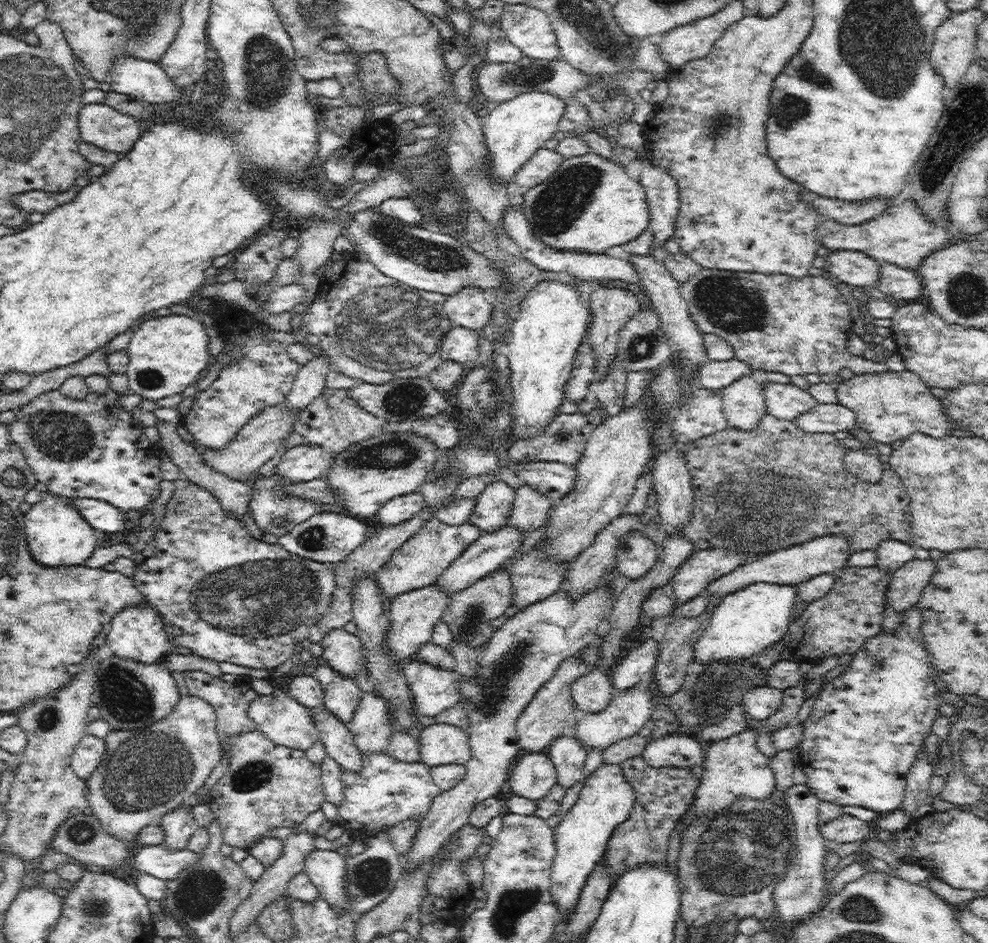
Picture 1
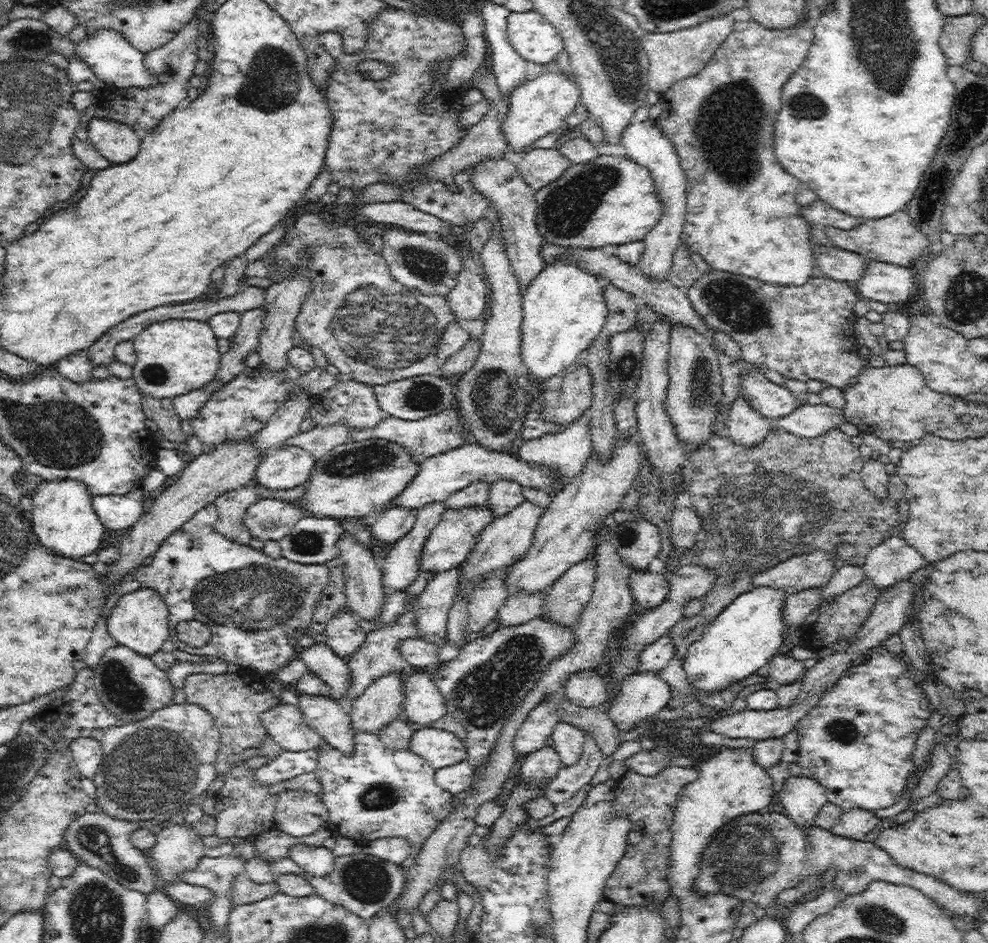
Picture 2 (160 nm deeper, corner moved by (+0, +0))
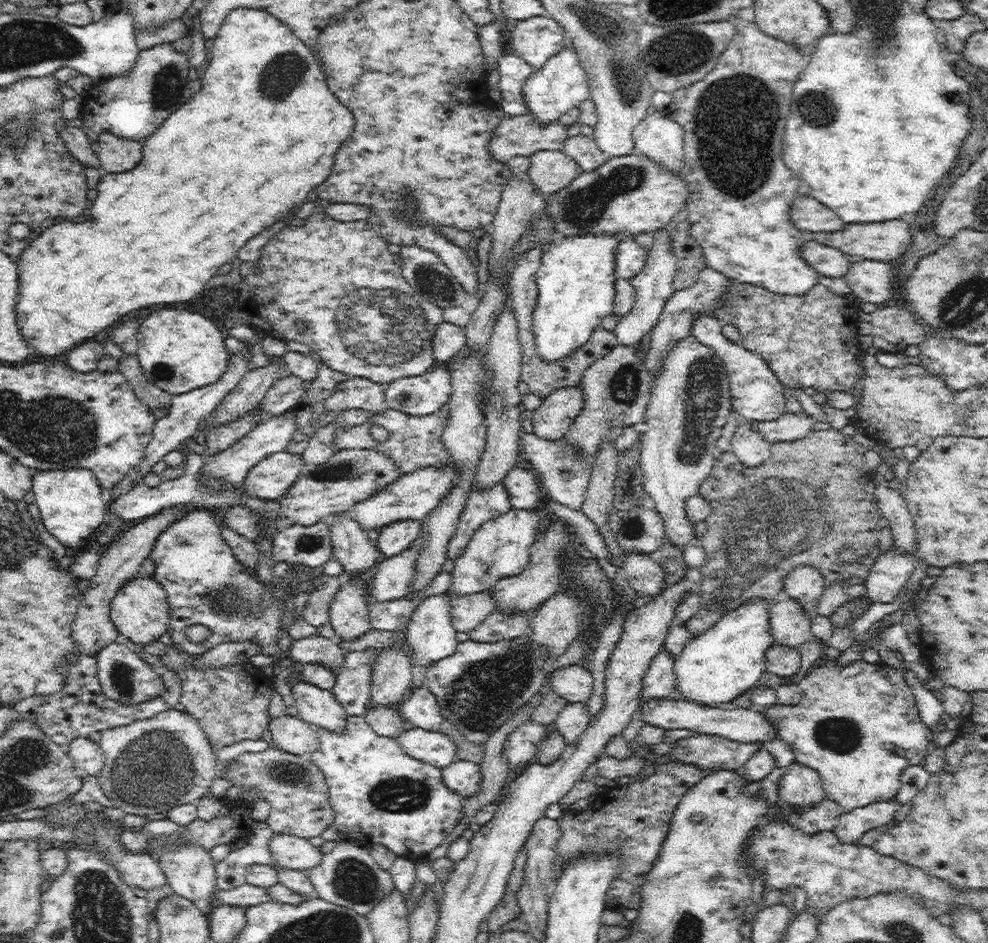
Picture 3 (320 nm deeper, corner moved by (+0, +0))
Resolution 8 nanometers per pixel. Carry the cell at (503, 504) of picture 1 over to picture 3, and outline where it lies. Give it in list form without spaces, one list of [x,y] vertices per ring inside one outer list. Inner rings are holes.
[[[516,466],[507,472],[502,483],[514,509],[535,509],[545,499],[539,478],[533,470]]]

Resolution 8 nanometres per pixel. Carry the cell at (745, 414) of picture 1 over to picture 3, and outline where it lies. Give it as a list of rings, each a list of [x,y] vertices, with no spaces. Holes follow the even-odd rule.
[[[738,417],[737,422],[729,449],[744,466],[757,467],[771,457],[771,443],[751,427],[750,420]]]

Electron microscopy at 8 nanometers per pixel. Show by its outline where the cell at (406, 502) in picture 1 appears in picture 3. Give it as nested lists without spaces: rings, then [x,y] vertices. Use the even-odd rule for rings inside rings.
[[[396,520],[393,524],[382,527],[375,541],[382,557],[390,558],[410,548],[421,536],[421,524],[422,522],[414,520]]]

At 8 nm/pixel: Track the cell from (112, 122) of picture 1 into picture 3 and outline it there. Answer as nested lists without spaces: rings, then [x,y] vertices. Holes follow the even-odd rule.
[[[104,130],[97,138],[99,167],[103,173],[128,172],[142,160],[142,142]]]

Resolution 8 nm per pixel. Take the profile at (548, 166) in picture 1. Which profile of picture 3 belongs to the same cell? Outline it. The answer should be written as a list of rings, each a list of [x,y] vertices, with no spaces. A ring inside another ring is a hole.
[[[538,150],[529,158],[531,163],[527,174],[530,182],[541,194],[566,188],[580,172],[578,163],[563,150]]]

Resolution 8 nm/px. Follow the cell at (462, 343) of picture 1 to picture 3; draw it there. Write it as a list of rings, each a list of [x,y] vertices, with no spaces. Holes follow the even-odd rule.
[[[442,322],[436,327],[436,332],[434,333],[433,355],[436,360],[451,362],[463,354],[465,344],[465,327]]]

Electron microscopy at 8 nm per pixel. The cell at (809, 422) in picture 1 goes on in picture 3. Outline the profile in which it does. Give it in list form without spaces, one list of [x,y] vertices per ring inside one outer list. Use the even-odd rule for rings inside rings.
[[[784,413],[770,421],[751,421],[751,427],[757,430],[768,442],[786,442],[804,438],[812,432],[817,422],[808,413]]]

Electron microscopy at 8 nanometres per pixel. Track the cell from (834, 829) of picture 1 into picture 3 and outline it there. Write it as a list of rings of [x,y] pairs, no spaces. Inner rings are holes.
[[[898,800],[876,802],[862,808],[854,808],[840,815],[838,824],[833,828],[835,835],[844,843],[854,843],[862,838],[868,830],[882,824],[891,824],[894,814],[900,810]]]

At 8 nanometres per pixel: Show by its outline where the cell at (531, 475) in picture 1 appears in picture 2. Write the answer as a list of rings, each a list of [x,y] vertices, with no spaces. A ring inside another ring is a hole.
[[[466,444],[454,450],[436,454],[420,463],[415,477],[410,484],[391,502],[390,507],[414,508],[420,510],[432,502],[445,502],[453,492],[462,490],[474,481],[493,483],[495,480],[514,480],[523,487],[540,489],[554,495],[557,489],[557,474],[547,466],[537,466],[522,460],[511,452],[494,452],[486,450],[479,444]]]

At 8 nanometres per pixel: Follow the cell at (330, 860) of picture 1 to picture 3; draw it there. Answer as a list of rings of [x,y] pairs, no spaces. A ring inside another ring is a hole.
[[[275,833],[268,841],[274,862],[280,868],[309,871],[316,868],[324,854],[306,838],[297,838],[293,834]]]

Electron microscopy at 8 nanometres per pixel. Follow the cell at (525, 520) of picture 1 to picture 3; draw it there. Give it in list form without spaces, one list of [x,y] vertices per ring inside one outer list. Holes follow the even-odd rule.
[[[540,507],[535,509],[510,509],[508,512],[501,514],[500,517],[486,522],[480,529],[474,532],[472,540],[466,545],[466,550],[456,559],[452,573],[452,584],[450,594],[466,596],[485,589],[491,589],[501,578],[514,576],[524,570],[529,563],[532,542],[536,535],[542,529],[544,522],[544,513]]]

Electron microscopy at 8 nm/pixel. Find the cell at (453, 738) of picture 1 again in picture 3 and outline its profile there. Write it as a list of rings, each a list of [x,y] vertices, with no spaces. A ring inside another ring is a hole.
[[[416,727],[396,740],[406,755],[440,769],[458,759],[457,745],[446,733]]]

